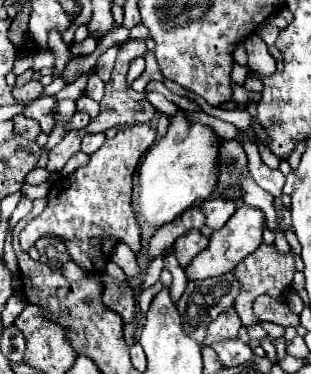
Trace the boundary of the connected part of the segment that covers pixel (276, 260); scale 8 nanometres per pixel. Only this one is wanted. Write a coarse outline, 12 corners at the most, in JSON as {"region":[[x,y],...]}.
{"region":[[265,242],[235,268],[243,326],[261,294],[281,298],[293,284],[295,254]]}

